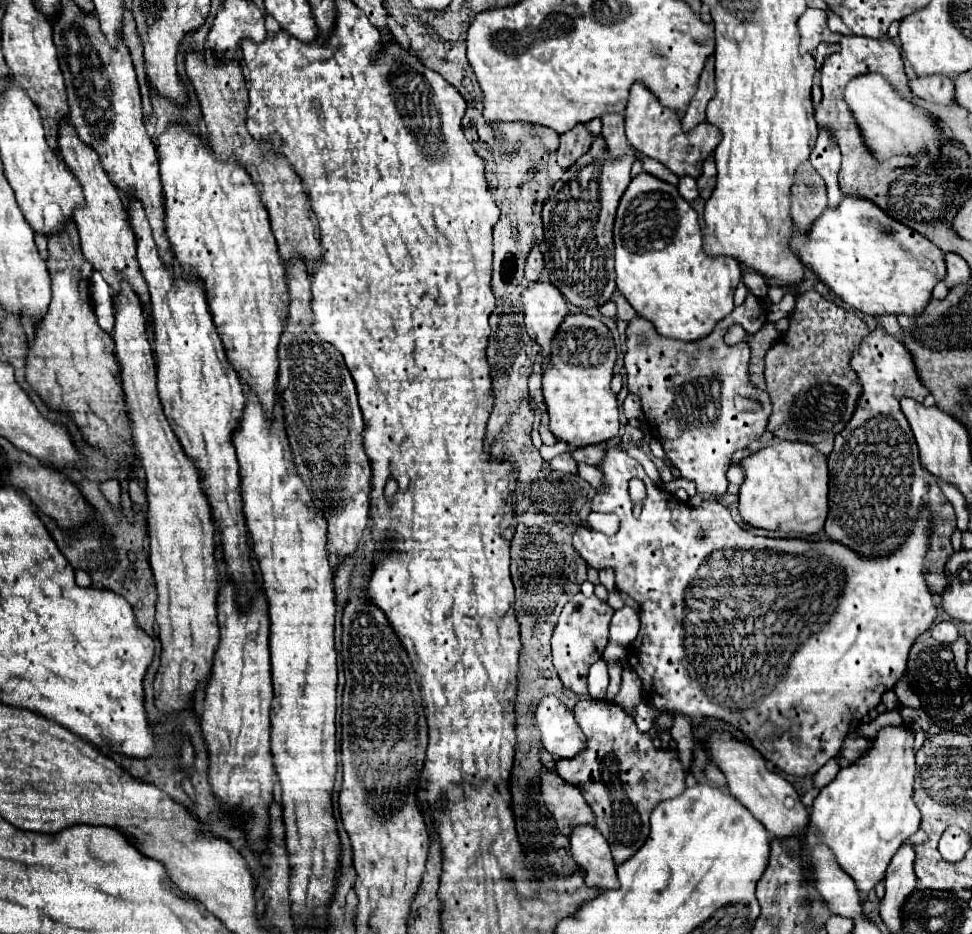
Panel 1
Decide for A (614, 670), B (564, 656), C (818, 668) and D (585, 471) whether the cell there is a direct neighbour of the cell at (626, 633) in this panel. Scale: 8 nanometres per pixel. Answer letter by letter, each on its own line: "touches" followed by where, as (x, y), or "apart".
A: apart
B: touches (608, 625)
C: touches (639, 627)
D: apart

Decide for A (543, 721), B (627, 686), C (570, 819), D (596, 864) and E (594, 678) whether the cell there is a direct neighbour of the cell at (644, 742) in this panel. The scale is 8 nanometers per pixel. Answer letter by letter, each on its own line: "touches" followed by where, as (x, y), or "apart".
A: touches (582, 732)
B: touches (622, 707)
C: touches (580, 792)
D: touches (607, 843)
E: touches (595, 699)

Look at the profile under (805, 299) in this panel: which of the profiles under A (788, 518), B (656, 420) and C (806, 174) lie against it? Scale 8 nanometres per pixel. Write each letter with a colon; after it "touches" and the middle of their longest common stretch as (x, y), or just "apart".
A: touches (796, 440)
B: touches (771, 405)
C: apart

